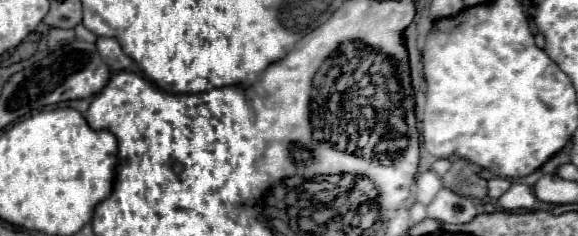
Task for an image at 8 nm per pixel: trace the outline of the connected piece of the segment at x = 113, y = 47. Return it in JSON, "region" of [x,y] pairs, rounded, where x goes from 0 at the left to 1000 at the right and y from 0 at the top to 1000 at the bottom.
{"region":[[[185,157],[168,165],[168,216],[175,225],[175,250],[199,301],[213,301],[230,267],[227,242],[220,242],[213,225],[209,191],[202,174],[196,174],[196,165],[185,165]]]}

